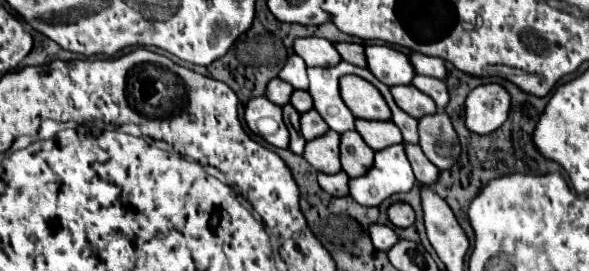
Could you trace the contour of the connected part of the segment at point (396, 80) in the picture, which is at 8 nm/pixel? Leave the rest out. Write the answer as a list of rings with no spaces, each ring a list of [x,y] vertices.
[[[368,45],[366,59],[368,59],[368,69],[382,83],[388,83],[388,87],[410,85],[416,75],[408,55],[404,55],[402,51],[396,51],[388,45]]]

